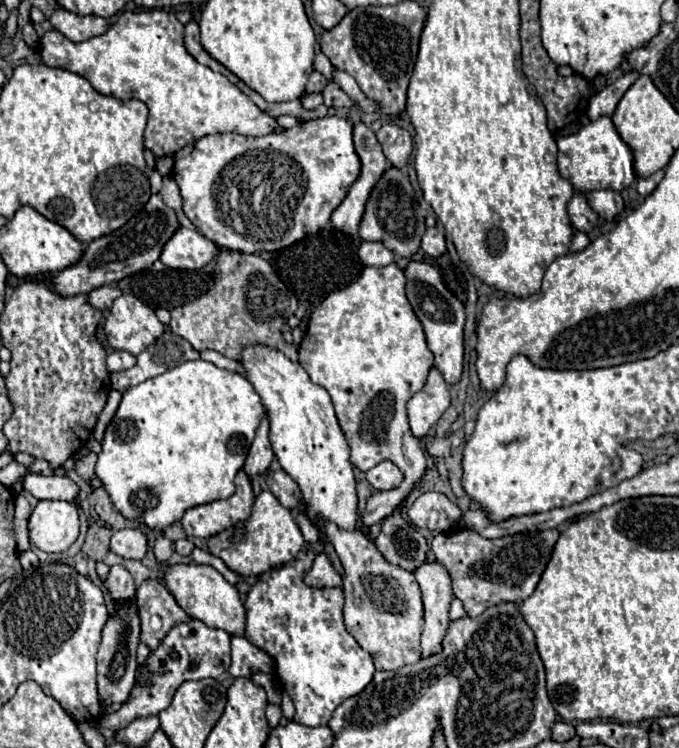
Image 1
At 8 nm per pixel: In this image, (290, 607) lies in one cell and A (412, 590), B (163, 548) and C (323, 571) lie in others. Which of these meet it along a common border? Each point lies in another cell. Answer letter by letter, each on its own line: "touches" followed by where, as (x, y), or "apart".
A: touches (351, 634)
B: apart
C: touches (315, 586)

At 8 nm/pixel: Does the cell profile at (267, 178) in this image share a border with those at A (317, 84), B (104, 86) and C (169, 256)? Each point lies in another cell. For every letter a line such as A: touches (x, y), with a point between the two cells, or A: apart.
A: apart
B: touches (239, 134)
C: touches (207, 237)

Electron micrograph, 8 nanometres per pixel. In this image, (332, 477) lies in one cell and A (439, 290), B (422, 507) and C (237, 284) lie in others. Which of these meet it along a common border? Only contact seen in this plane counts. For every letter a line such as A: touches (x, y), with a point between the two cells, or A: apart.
A: apart
B: apart
C: touches (267, 346)

